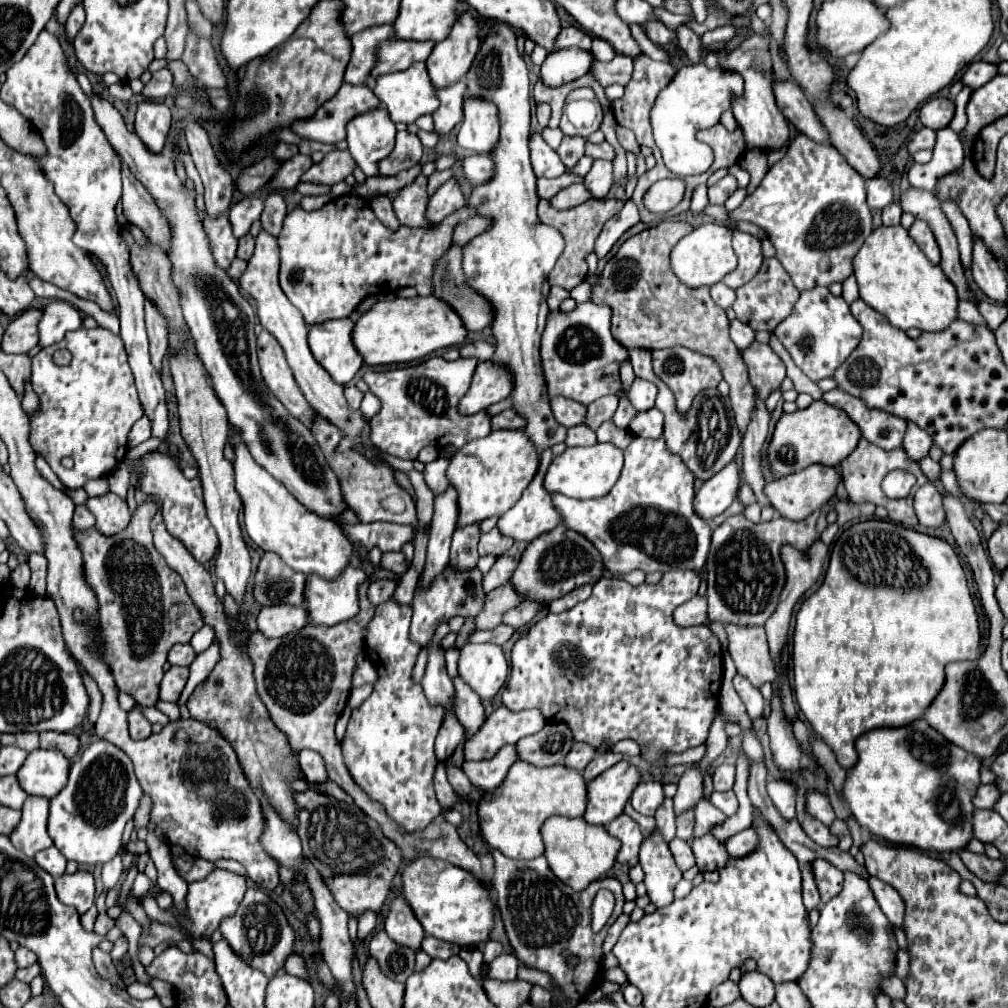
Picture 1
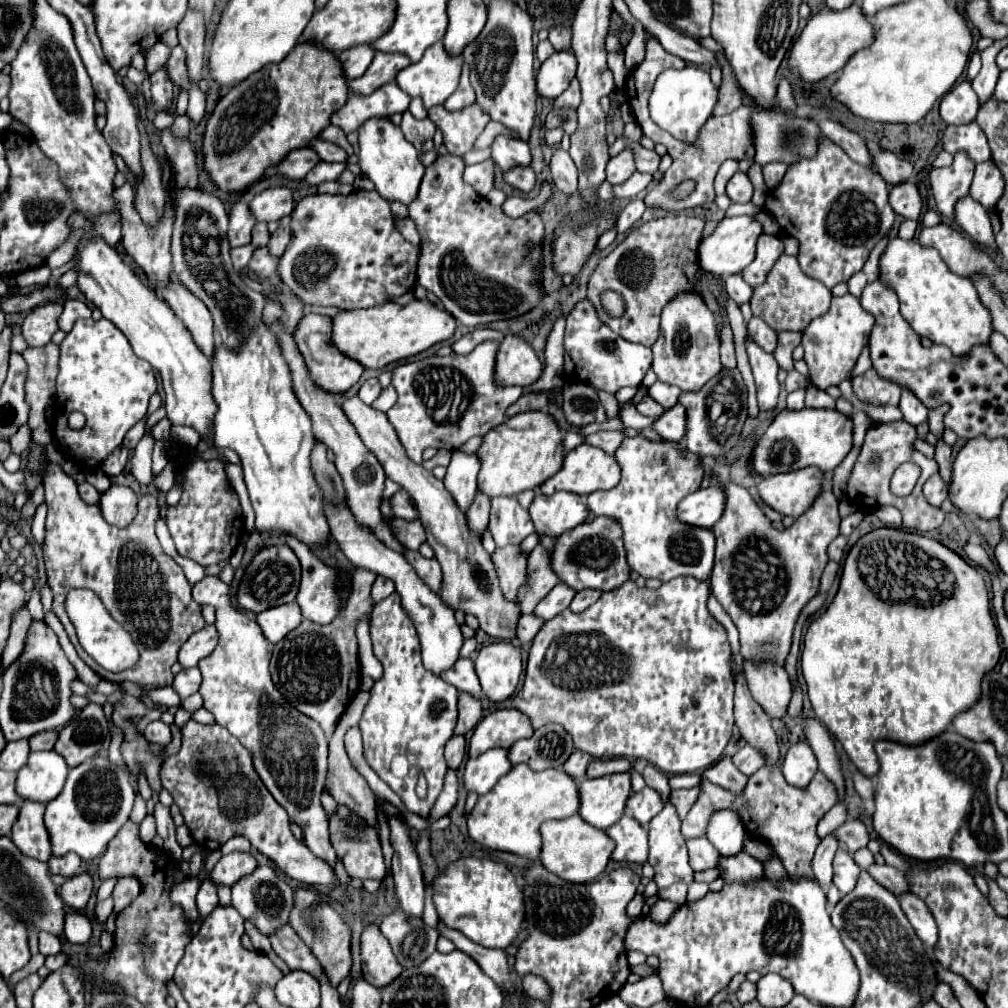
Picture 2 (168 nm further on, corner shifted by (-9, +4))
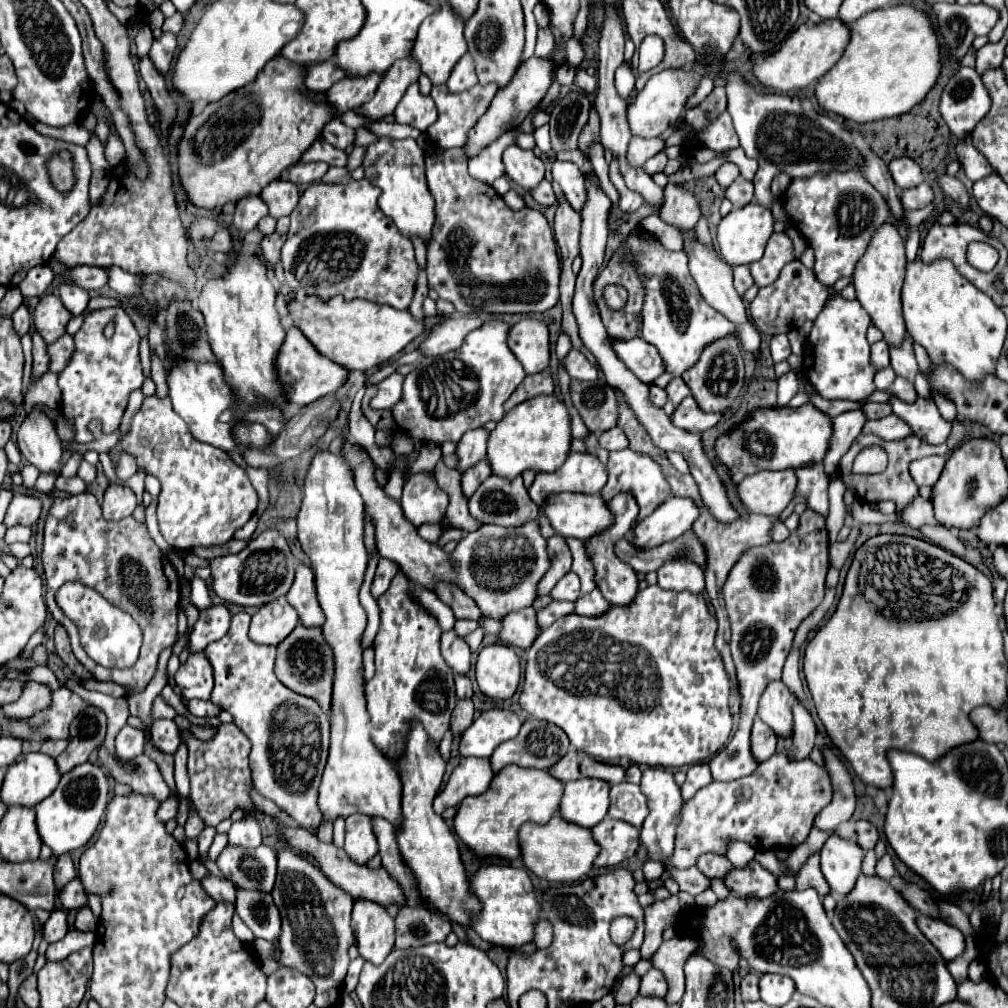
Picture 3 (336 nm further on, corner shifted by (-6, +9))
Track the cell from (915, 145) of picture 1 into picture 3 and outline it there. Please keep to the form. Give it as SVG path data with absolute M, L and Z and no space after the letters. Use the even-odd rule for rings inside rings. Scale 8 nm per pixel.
M972 140L960 142L956 146L956 154L958 154L962 168L966 170L966 176L972 182L978 182L978 180L982 180L982 176L990 176L990 172L994 172L994 168L988 164L988 160L974 148Z

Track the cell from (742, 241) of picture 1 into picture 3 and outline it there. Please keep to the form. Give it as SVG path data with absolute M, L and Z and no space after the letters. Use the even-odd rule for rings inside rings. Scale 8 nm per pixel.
M772 234L766 246L764 256L750 264L754 282L758 288L768 286L772 282L776 282L776 278L780 276L780 270L784 268L784 264L794 260L794 244L786 234Z

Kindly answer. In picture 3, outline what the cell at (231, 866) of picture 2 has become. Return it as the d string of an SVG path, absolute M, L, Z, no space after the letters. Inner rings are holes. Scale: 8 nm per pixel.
M246 814L240 822L232 824L230 832L228 832L228 844L234 846L242 846L242 848L256 848L262 844L262 832L260 832L260 824L256 820L254 814Z

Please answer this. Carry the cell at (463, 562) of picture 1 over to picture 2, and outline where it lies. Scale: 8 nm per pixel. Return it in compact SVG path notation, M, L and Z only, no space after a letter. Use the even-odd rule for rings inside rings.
M477 491L475 495L475 501L473 505L469 507L469 513L467 513L467 523L469 523L469 531L483 537L483 533L487 531L487 525L489 525L489 497L485 497L481 491Z

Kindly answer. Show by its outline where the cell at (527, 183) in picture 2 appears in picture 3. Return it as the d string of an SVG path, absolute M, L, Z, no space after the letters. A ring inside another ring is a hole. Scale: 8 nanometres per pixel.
M544 180L538 188L532 190L532 198L534 198L538 204L542 204L542 206L552 206L552 204L558 202L558 200L556 200L556 194L554 194L554 190L552 190L552 184L550 184L548 180Z

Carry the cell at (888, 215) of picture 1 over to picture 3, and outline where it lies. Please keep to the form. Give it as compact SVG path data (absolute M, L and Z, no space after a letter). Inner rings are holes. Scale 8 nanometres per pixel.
M914 228L908 238L906 238L906 256L908 256L908 262L916 260L918 256L918 246L920 246L920 236L918 236L918 230Z

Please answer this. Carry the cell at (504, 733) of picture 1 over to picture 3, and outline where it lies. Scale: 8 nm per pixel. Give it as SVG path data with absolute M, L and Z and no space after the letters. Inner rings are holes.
M500 708L486 710L460 736L460 756L488 758L498 744L514 738L520 732L520 726L522 718L516 712Z

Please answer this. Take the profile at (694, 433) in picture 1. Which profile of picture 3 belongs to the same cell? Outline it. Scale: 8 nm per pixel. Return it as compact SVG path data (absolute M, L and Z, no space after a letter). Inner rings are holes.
M732 334L732 336L724 336L722 340L714 340L714 344L710 344L710 348L702 350L698 364L694 364L694 368L688 368L682 374L682 378L690 386L692 396L696 398L696 402L700 404L702 410L726 410L726 408L730 408L734 398L740 398L742 390L744 390L744 362L742 362L738 338ZM720 382L728 384L726 392L722 392Z

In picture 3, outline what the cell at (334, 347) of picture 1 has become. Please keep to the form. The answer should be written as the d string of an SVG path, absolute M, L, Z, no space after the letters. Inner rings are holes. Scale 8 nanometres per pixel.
M290 326L286 332L286 340L278 350L278 376L282 376L282 384L290 384L290 402L306 406L326 394L334 394L346 382L348 370L318 354L314 346L302 336L302 332Z

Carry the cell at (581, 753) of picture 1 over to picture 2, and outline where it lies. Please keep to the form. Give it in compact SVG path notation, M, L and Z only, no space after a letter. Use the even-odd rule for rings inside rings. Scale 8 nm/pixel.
M573 751L573 755L565 761L565 765L563 765L563 769L575 779L575 781L581 781L581 779L585 779L585 769L587 769L587 765L589 765L589 761L591 761L591 757L589 757L589 753L581 753L581 751Z

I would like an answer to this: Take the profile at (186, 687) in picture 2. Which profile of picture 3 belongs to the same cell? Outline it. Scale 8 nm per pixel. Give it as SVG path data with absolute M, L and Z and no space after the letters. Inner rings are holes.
M198 652L194 656L188 656L188 660L180 664L174 680L182 688L184 698L210 700L210 692L214 688L214 674L210 662L206 660L206 654Z

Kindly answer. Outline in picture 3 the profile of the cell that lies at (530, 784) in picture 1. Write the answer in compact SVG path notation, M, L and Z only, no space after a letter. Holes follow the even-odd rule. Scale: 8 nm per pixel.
M506 766L494 776L490 788L484 794L468 796L466 800L462 800L462 804L458 804L454 816L454 832L478 858L520 858L518 828L524 822L546 824L558 812L562 790L564 784L560 780L554 780L554 776L546 774L546 770Z

